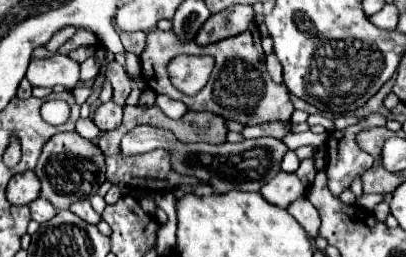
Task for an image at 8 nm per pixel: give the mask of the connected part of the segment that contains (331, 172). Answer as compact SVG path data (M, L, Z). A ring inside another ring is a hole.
M369 115L357 125L351 125L339 133L331 133L327 141L327 177L333 195L341 195L341 191L347 189L353 179L361 177L373 165L373 157L357 145L357 135L373 127L385 127L385 117Z

